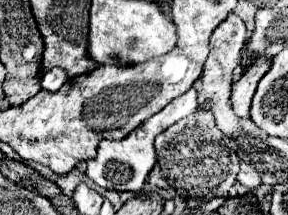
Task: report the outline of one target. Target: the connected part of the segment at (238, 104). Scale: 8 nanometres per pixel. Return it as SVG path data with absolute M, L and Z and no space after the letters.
M258 57L246 71L244 75L240 77L238 83L232 85L232 109L238 117L242 119L248 119L250 117L250 101L252 101L252 95L256 91L256 85L258 81L262 79L262 75L270 69L270 59L268 57Z

